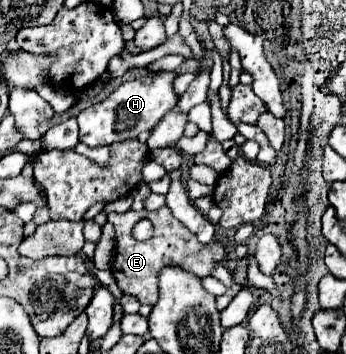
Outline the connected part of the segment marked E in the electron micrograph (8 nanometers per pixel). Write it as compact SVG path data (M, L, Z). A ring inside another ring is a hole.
M166 207L158 211L143 209L141 211L129 210L126 213L112 213L110 223L116 229L116 257L112 263L112 275L118 281L118 287L122 293L136 297L142 305L155 305L158 301L158 275L162 267L182 267L198 277L208 277L212 267L216 263L222 263L226 259L226 253L222 245L210 243L202 245L196 241L196 237L172 215L172 211ZM148 217L154 225L154 237L148 241L136 241L132 237L132 227L138 223L138 219Z

